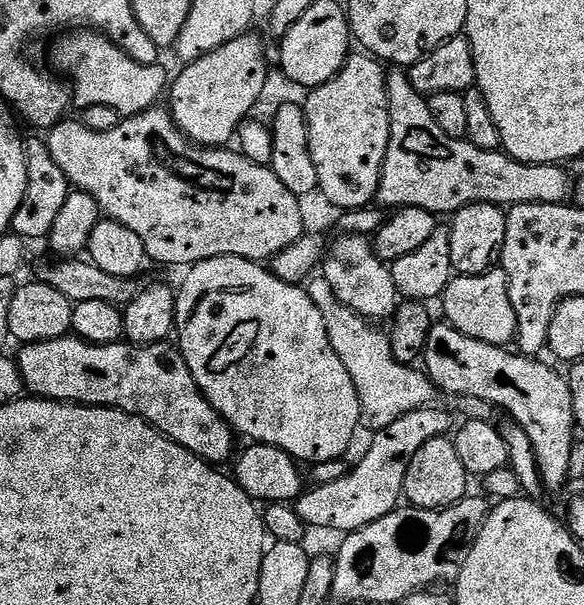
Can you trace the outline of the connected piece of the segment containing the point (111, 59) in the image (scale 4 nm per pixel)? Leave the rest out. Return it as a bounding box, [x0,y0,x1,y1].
[49,30,171,118]

